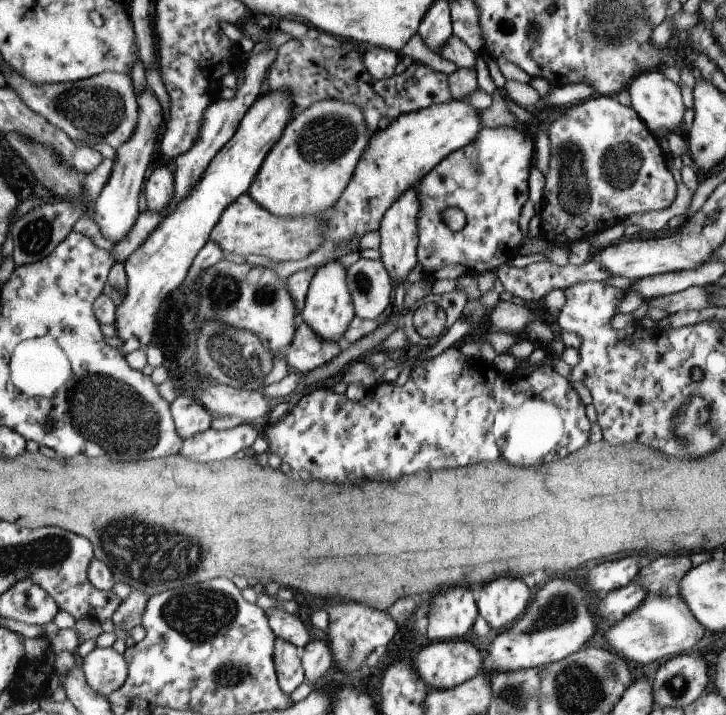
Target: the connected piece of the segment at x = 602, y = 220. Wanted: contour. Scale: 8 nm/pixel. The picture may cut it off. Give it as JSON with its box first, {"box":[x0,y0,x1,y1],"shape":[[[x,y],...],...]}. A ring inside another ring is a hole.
{"box":[537,96,677,247],"shape":[[[594,96],[567,107],[563,115],[547,126],[547,136],[550,143],[548,169],[537,213],[539,232],[547,243],[555,247],[571,246],[577,241],[586,241],[613,224],[624,224],[633,214],[658,212],[672,206],[677,188],[665,154],[632,108],[622,106],[614,96]]]}

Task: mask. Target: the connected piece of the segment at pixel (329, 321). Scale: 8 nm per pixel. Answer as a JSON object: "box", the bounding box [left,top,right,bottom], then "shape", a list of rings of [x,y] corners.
{"box":[299,259,354,342],"shape":[[[337,259],[318,266],[309,282],[299,319],[305,322],[321,340],[338,342],[353,318],[354,310],[345,284],[345,267],[341,266]]]}

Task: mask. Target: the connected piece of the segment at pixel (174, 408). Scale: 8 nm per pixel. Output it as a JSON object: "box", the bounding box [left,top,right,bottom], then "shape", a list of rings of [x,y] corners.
{"box":[169,396,212,438],"shape":[[[176,396],[169,404],[169,412],[174,424],[174,432],[179,438],[189,438],[210,429],[212,417],[195,399]]]}

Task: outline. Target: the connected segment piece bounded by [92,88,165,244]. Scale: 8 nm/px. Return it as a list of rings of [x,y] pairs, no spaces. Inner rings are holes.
[[[143,88],[136,95],[137,102],[137,124],[131,138],[119,146],[113,158],[113,168],[109,172],[109,178],[105,182],[101,192],[93,202],[93,221],[99,228],[99,235],[117,244],[129,234],[133,228],[139,210],[137,206],[137,196],[142,192],[142,185],[145,181],[145,171],[148,162],[151,160],[151,152],[155,144],[155,137],[161,131],[165,118],[162,117],[161,106],[150,89]]]

